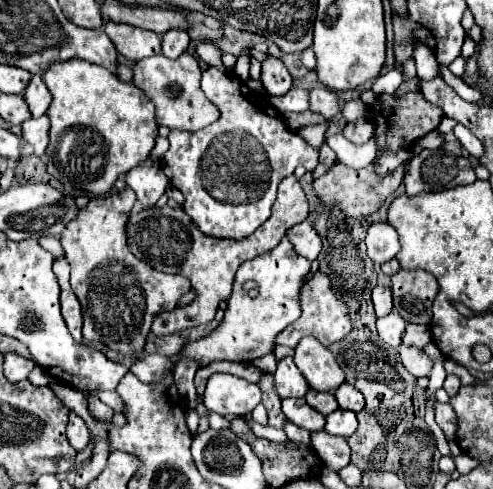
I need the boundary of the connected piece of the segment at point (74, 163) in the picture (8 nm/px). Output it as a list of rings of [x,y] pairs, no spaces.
[[[70,59],[50,65],[50,69],[44,73],[44,83],[52,93],[52,105],[48,109],[48,117],[28,119],[22,123],[22,137],[26,143],[32,145],[34,153],[38,157],[46,155],[48,173],[52,173],[60,183],[70,183],[88,195],[100,197],[106,195],[118,175],[128,173],[130,169],[138,167],[142,161],[148,159],[154,141],[158,137],[158,125],[154,119],[154,103],[144,95],[142,89],[138,89],[134,83],[120,81],[112,71],[102,69],[100,65],[92,65],[88,61]]]

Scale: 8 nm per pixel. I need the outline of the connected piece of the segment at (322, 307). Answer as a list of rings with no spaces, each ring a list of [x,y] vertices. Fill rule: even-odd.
[[[316,271],[311,281],[302,288],[300,294],[301,316],[294,323],[290,324],[274,341],[274,345],[288,345],[294,347],[304,335],[316,337],[322,345],[330,347],[332,343],[342,341],[350,331],[352,331],[352,319],[350,319],[350,307],[336,295],[330,279],[322,273]]]

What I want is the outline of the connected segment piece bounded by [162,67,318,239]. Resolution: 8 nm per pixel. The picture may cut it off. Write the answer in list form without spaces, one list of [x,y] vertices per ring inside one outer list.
[[[208,67],[202,75],[202,91],[218,105],[220,119],[196,133],[170,131],[170,149],[162,159],[162,171],[170,179],[170,185],[184,193],[184,211],[192,217],[200,231],[218,239],[244,239],[270,217],[278,185],[284,177],[292,175],[298,165],[314,171],[318,165],[318,149],[308,145],[300,135],[288,131],[282,115],[274,111],[262,95],[248,89],[248,85],[238,77],[222,73],[218,67]]]

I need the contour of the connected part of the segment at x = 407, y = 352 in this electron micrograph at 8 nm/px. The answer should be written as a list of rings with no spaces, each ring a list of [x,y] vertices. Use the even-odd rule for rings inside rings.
[[[400,345],[398,347],[402,365],[418,379],[418,377],[428,377],[430,369],[432,369],[432,359],[418,347],[408,347],[408,345]]]

